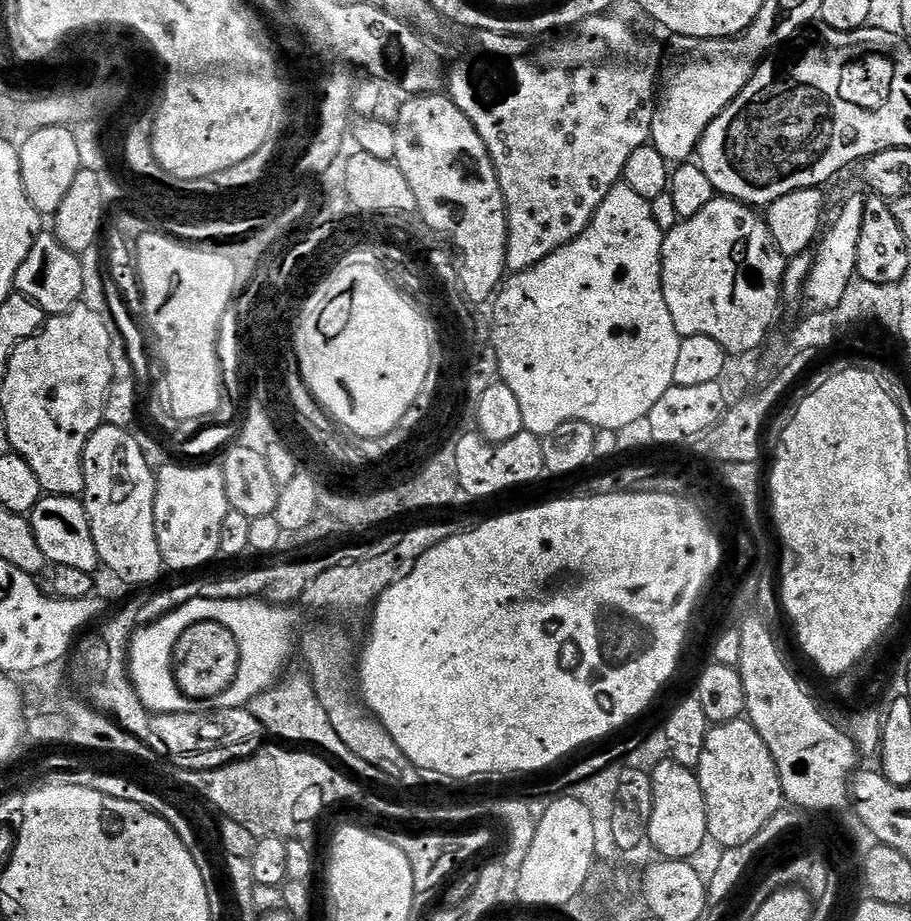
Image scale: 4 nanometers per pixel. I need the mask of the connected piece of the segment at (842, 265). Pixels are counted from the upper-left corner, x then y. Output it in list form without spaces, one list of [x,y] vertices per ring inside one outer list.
[[[852,196],[840,208],[840,213],[823,229],[822,237],[812,252],[812,269],[804,284],[803,299],[809,300],[816,310],[831,310],[838,306],[846,286],[856,276],[856,243],[860,229],[860,213],[864,210],[865,197]]]

